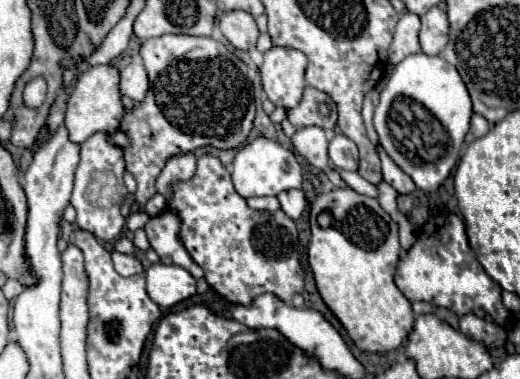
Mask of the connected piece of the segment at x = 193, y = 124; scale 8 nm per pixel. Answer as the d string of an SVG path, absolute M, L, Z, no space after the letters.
M163 35L141 43L141 59L151 83L147 97L137 109L125 109L119 119L119 129L129 137L129 145L121 147L121 151L125 157L125 169L137 181L135 201L139 205L139 211L143 211L145 203L157 193L155 179L163 171L167 159L183 153L193 153L201 147L235 149L245 143L255 119L255 97L249 69L223 43L217 43L211 37Z

